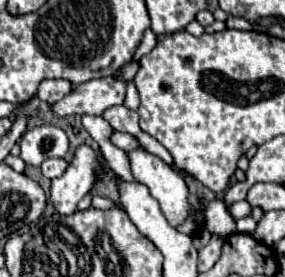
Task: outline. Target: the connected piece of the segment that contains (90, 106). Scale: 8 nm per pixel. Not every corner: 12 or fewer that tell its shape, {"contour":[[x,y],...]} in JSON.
{"contour":[[120,74],[74,86],[52,104],[60,118],[100,116],[122,104],[126,80]]}

